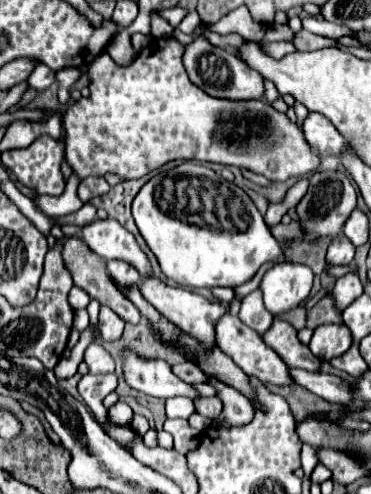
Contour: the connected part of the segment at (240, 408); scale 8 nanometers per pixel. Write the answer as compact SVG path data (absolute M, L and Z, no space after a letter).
M208 377L208 385L212 385L216 389L216 397L222 401L224 409L222 413L214 419L214 423L218 427L228 427L228 425L244 425L252 421L252 407L250 401L240 395L240 391L236 391L234 387L228 387L226 383L216 383L216 379Z

